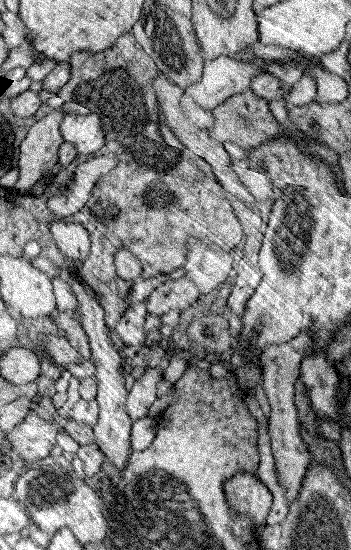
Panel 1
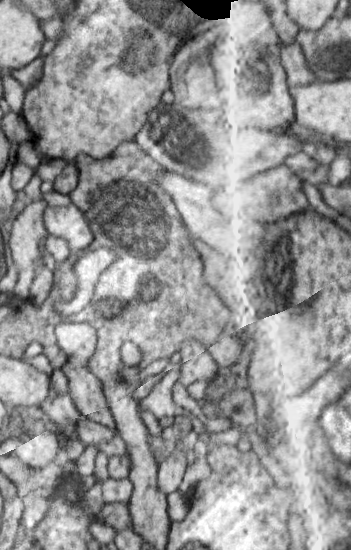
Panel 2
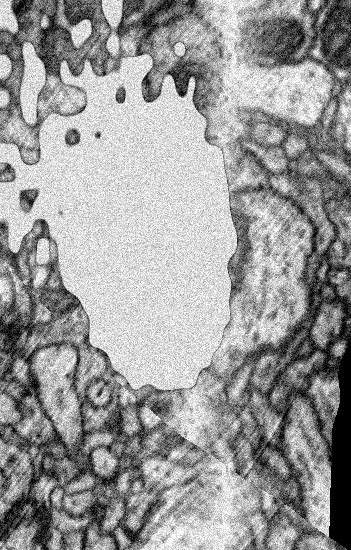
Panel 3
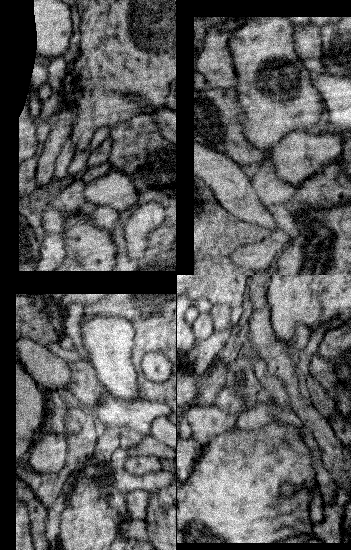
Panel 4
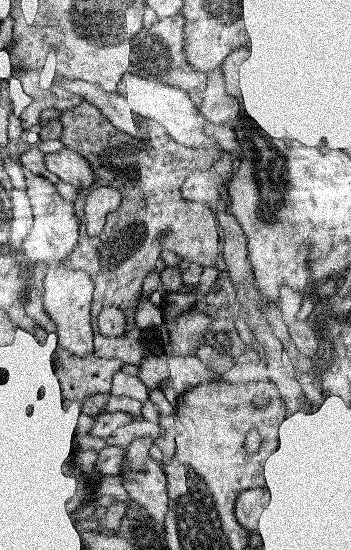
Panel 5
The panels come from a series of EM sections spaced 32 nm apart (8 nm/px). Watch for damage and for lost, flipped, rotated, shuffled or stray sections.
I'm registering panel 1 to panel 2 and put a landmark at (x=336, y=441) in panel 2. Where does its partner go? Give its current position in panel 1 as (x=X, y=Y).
(x=312, y=389)

